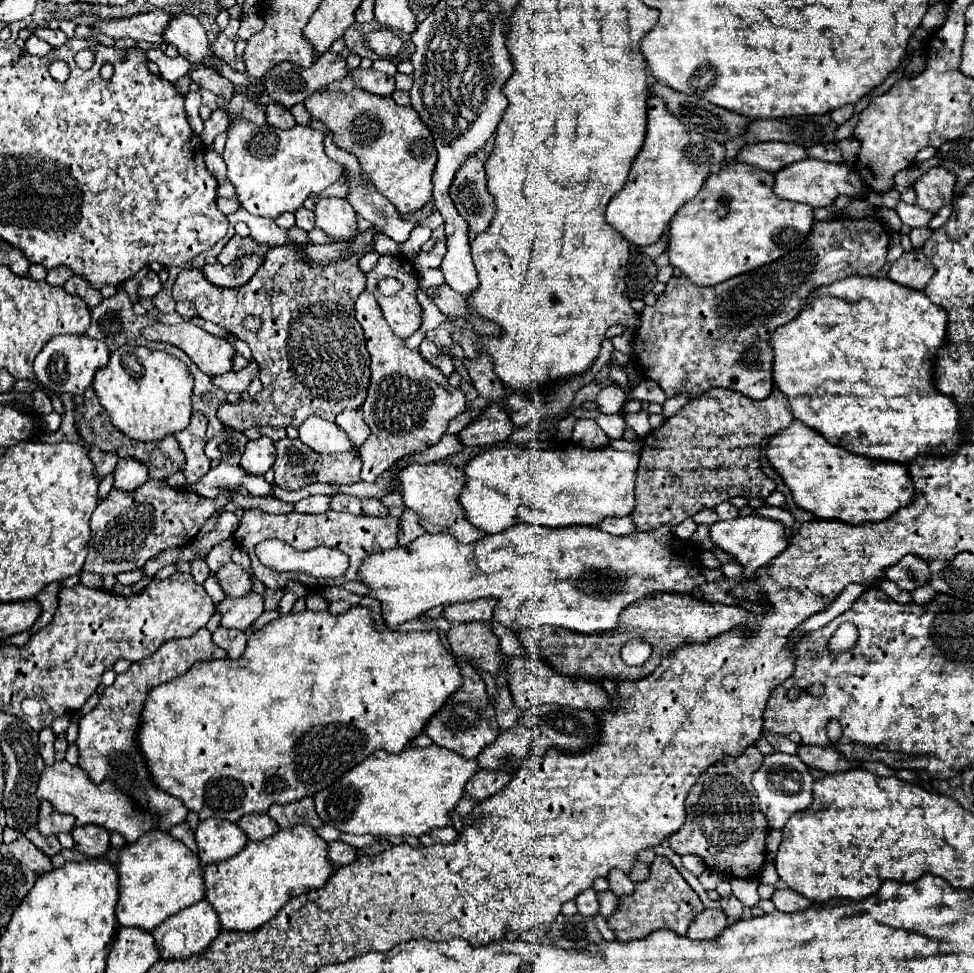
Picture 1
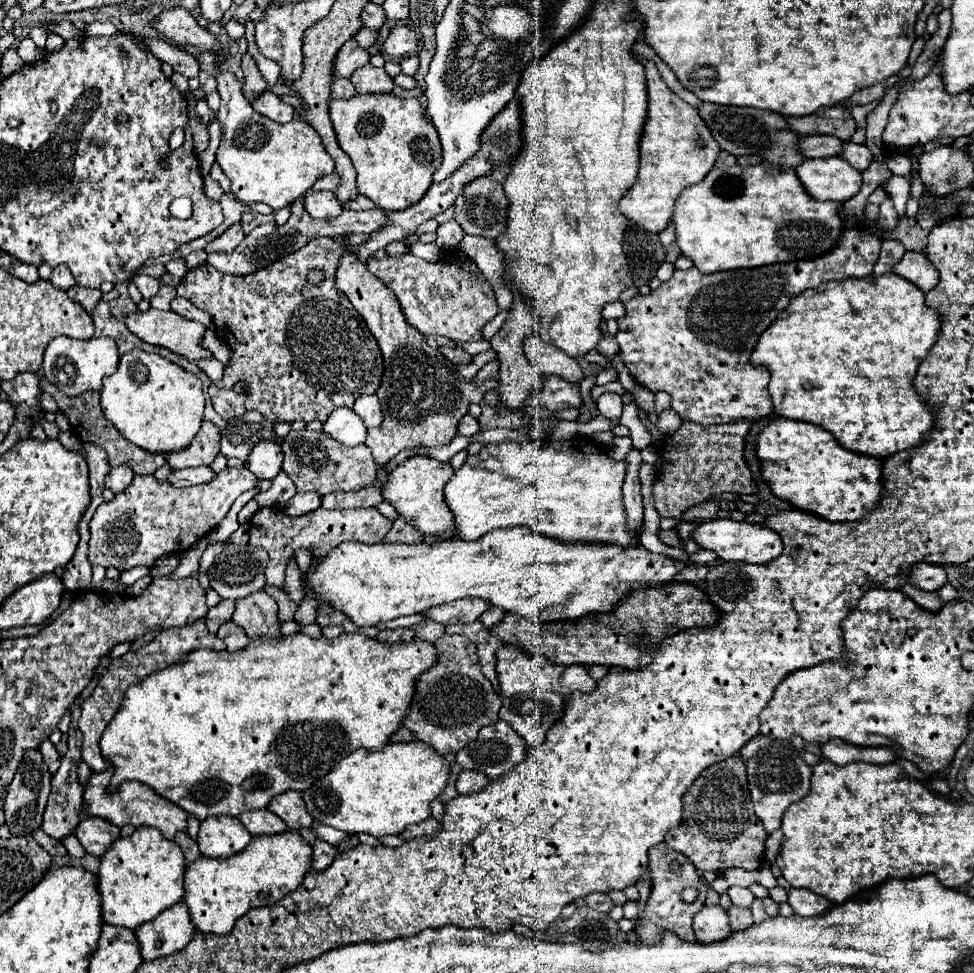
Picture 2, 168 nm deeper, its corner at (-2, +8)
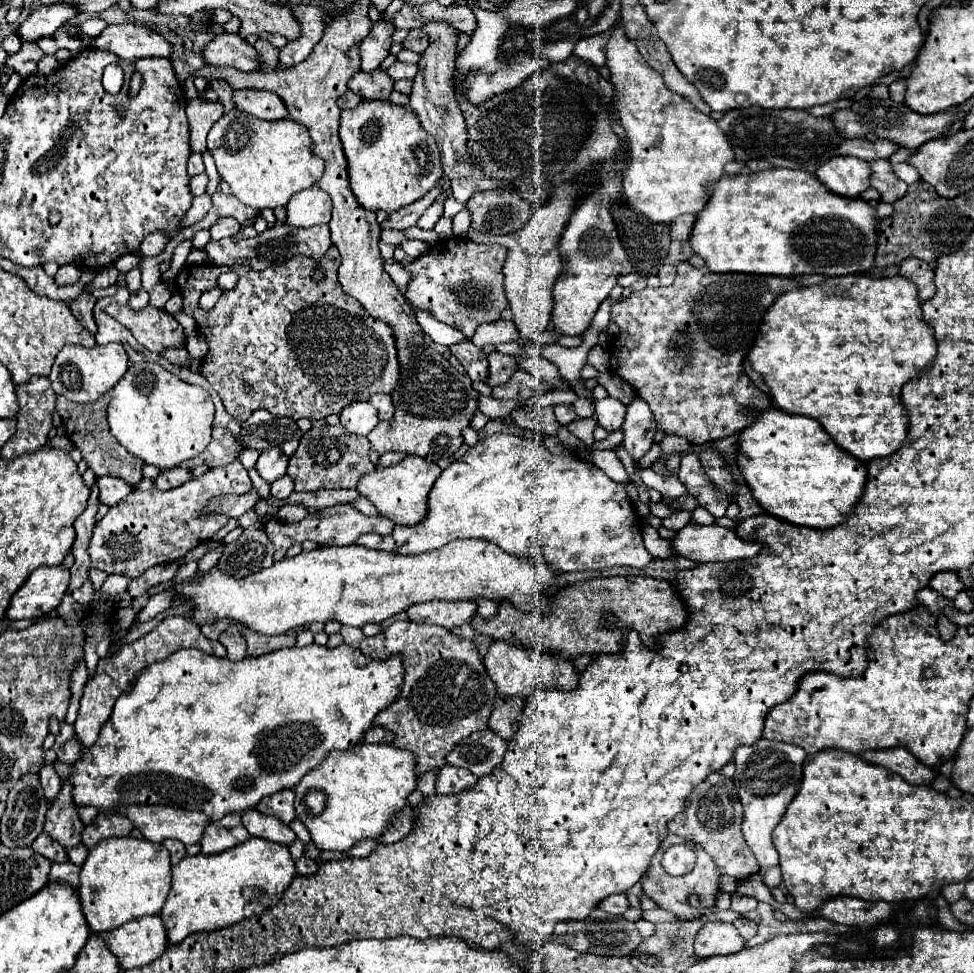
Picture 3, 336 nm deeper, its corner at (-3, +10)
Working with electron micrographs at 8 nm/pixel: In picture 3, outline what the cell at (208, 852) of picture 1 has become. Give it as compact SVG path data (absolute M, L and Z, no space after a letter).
M227 814L205 828L201 838L201 854L221 854L249 838L251 834L241 824L241 814Z

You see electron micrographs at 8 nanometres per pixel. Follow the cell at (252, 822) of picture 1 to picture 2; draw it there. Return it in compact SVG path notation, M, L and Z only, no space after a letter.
M268 808L246 812L244 816L240 816L240 822L248 828L248 832L250 832L252 836L280 834L280 832L286 832L286 830L288 830L286 824L284 824L276 814L272 814Z

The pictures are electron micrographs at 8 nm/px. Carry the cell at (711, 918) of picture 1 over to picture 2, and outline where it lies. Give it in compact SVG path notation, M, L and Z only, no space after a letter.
M720 904L704 906L694 916L694 934L696 934L696 940L702 944L724 940L730 932L732 930L728 924L728 914Z

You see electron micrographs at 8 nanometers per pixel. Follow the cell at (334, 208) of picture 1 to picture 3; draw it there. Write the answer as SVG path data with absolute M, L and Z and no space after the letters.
M311 186L297 192L287 204L287 224L297 228L311 228L317 224L327 224L331 218L329 194Z

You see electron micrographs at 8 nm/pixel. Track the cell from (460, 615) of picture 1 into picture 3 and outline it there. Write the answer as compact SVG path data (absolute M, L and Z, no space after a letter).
M431 600L423 604L413 604L407 608L407 618L417 624L433 624L445 630L453 630L465 622L469 622L477 612L477 604L473 600Z

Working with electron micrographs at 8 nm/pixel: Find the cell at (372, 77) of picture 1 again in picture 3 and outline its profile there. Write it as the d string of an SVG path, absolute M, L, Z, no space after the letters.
M379 68L373 72L357 72L349 80L347 88L359 94L363 100L389 100L389 94L393 92L393 80L385 70Z

